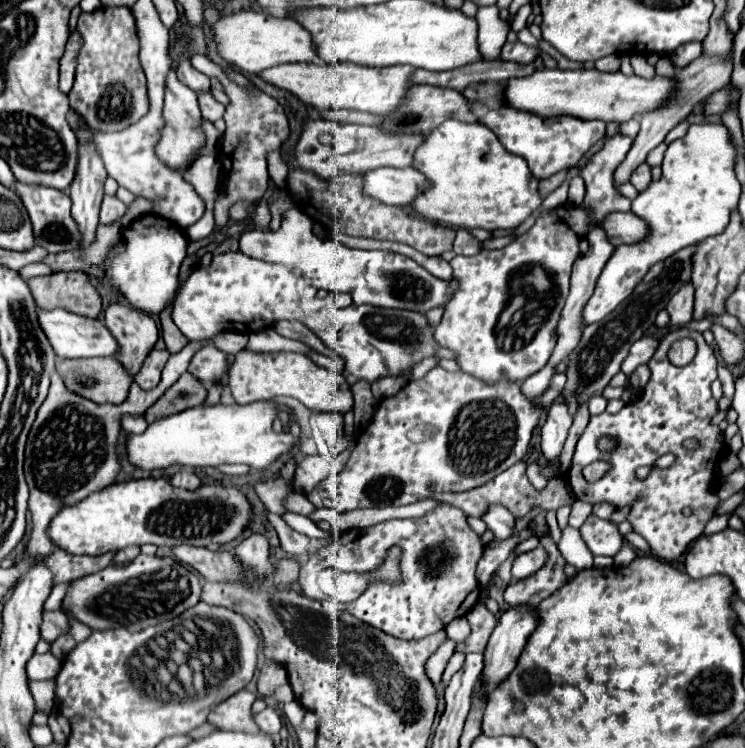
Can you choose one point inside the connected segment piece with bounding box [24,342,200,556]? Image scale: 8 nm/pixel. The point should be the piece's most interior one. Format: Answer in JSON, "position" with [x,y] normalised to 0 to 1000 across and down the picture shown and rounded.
{"position":[94,606]}

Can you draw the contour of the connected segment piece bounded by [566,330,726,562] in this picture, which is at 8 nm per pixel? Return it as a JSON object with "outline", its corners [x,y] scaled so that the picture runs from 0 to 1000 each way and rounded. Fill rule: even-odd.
{"outline":[[[907,441],[891,449],[881,473],[870,484],[872,508],[859,529],[851,537],[840,540],[830,553],[811,551],[792,559],[792,567],[773,594],[768,623],[760,636],[773,668],[784,668],[789,674],[816,671],[824,679],[848,676],[843,687],[848,709],[872,727],[875,743],[894,751],[907,749],[915,738],[921,738],[921,733],[945,711],[966,671],[964,663],[953,658],[956,647],[961,647],[958,626],[974,602],[969,575],[956,567],[956,559],[964,553],[964,535],[953,524],[953,513],[961,508],[961,487],[964,481],[958,465],[948,460],[940,444]],[[918,449],[934,455],[937,471],[926,487],[905,489],[897,484],[894,473],[902,457]],[[808,583],[827,586],[827,602],[803,602],[803,586]],[[921,586],[934,586],[940,596],[929,604],[918,602],[915,591]],[[897,604],[907,610],[907,618],[891,628],[881,626],[878,618]],[[797,615],[821,618],[821,631],[816,631],[803,644],[787,644],[781,626]],[[859,623],[872,623],[872,634],[864,642],[854,639],[854,626]],[[921,679],[929,679],[929,690],[918,690]]]}

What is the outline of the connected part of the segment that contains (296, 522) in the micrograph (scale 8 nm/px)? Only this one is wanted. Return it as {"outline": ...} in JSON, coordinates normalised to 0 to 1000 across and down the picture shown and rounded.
{"outline":[[[381,684],[381,687],[379,687],[379,695],[381,695],[389,706],[395,706],[397,711],[403,711],[403,714],[411,714],[411,717],[419,717],[419,719],[432,719],[435,725],[443,719],[440,711],[430,709],[430,706],[427,706],[416,693],[411,693],[411,690],[392,687],[392,684]]]}

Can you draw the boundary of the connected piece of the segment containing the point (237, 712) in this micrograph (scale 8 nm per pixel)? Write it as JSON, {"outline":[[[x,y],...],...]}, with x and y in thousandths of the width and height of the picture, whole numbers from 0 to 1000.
{"outline":[[[322,922],[282,952],[279,965],[287,965],[293,976],[325,976],[325,979],[346,979],[346,971],[338,963],[338,939],[344,930],[333,922]]]}

